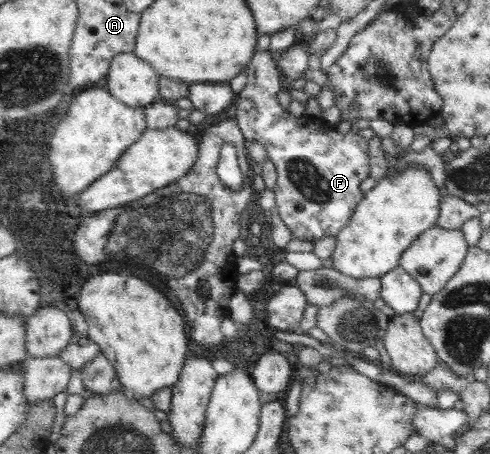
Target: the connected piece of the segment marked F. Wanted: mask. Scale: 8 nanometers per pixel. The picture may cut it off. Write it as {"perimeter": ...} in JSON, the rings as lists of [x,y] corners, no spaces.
{"perimeter":[[[257,50],[245,73],[247,83],[235,98],[237,104],[235,118],[245,138],[248,141],[256,140],[261,143],[266,149],[268,159],[276,168],[278,177],[273,188],[276,201],[274,211],[291,229],[294,238],[315,242],[326,236],[336,237],[349,224],[352,216],[356,214],[357,205],[366,195],[362,186],[369,178],[367,140],[352,131],[343,134],[335,125],[326,124],[317,116],[314,120],[312,116],[311,120],[304,122],[303,117],[295,116],[287,108],[283,108],[279,104],[279,98],[275,96],[279,96],[283,88],[284,77],[271,50]]]}

